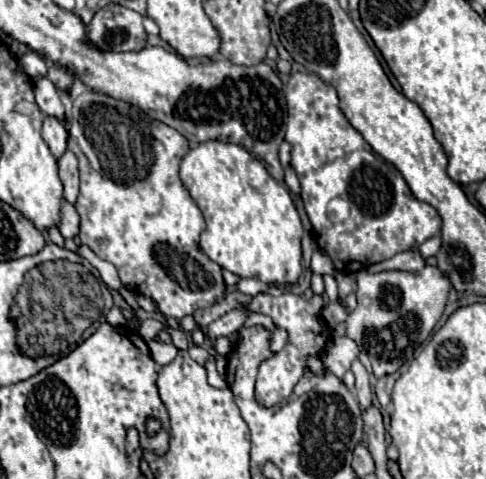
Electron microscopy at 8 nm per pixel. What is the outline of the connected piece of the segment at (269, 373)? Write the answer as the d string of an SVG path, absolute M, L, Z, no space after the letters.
M290 292L282 294L282 308L280 302L276 302L274 296L266 296L266 294L256 294L256 308L252 308L252 312L262 312L274 318L274 324L284 328L290 334L290 342L274 354L274 358L264 360L258 372L258 382L256 382L256 400L262 406L272 406L278 404L282 400L286 400L292 394L292 388L296 386L296 382L302 378L302 372L306 368L306 356L316 354L320 356L322 350L326 348L330 334L326 330L326 326L320 322L318 312L322 310L322 298L320 296L312 296L310 300L304 300L300 296L294 296Z

